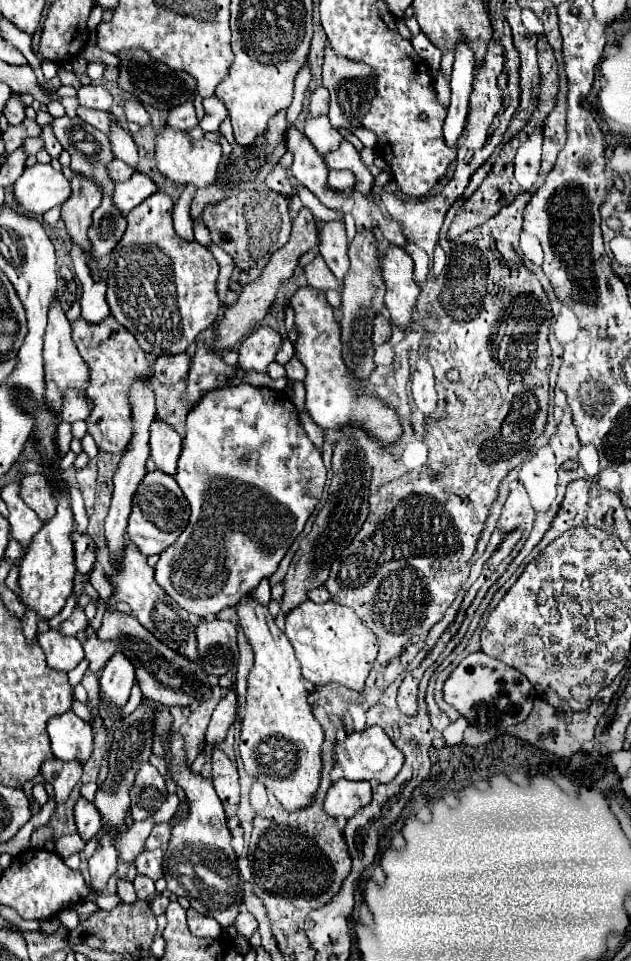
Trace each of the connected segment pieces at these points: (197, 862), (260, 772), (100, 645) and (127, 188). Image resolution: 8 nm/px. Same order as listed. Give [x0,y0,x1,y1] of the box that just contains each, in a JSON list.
[[164,733,244,929],[238,599,324,811],[82,627,116,673],[114,173,160,213]]

